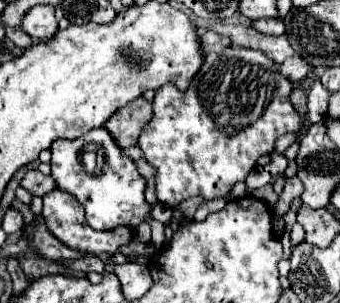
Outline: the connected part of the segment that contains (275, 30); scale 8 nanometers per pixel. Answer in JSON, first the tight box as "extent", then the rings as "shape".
{"extent":[254,19,284,37],"shape":[[[260,19],[260,21],[254,21],[254,29],[258,29],[264,35],[280,37],[284,35],[284,21],[282,19]]]}

